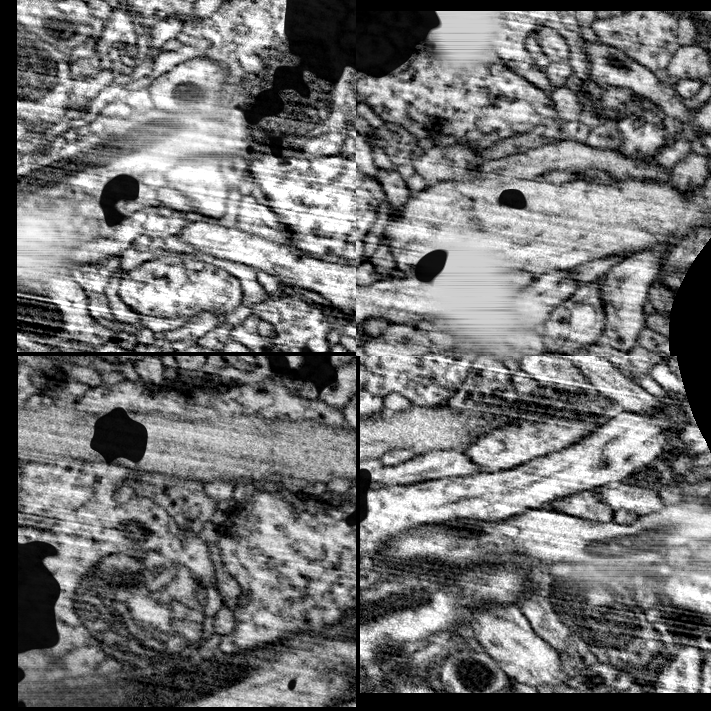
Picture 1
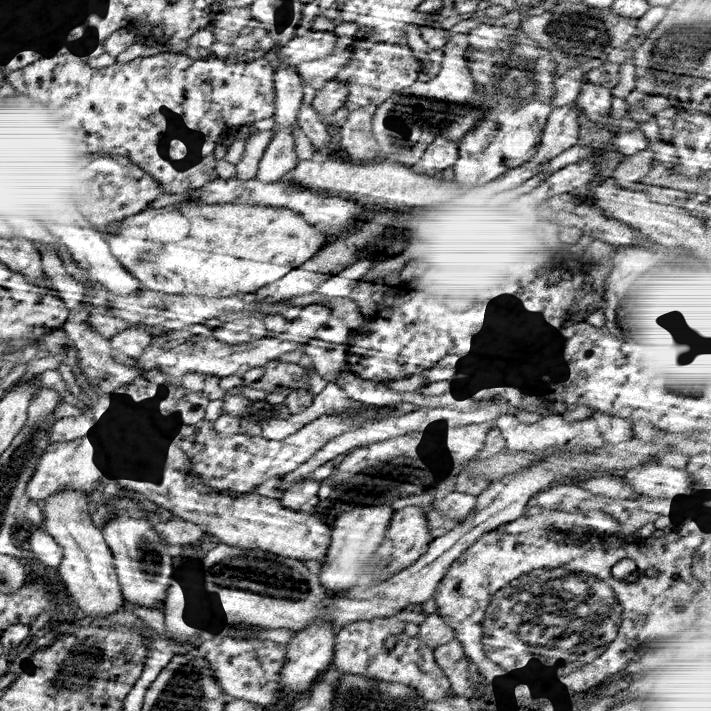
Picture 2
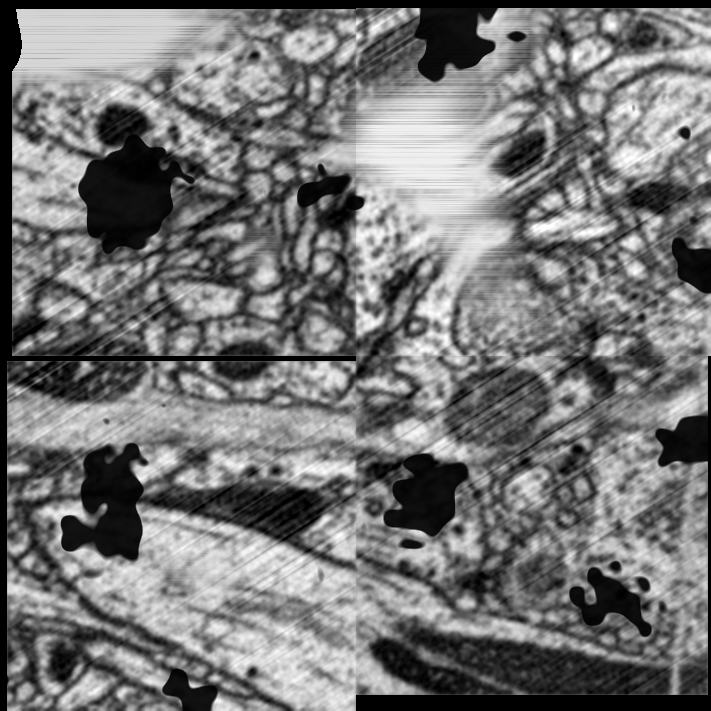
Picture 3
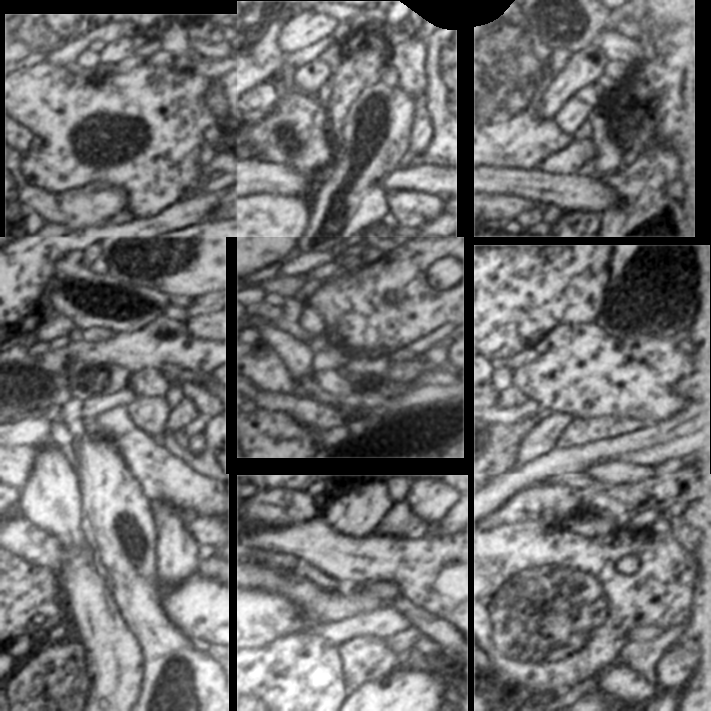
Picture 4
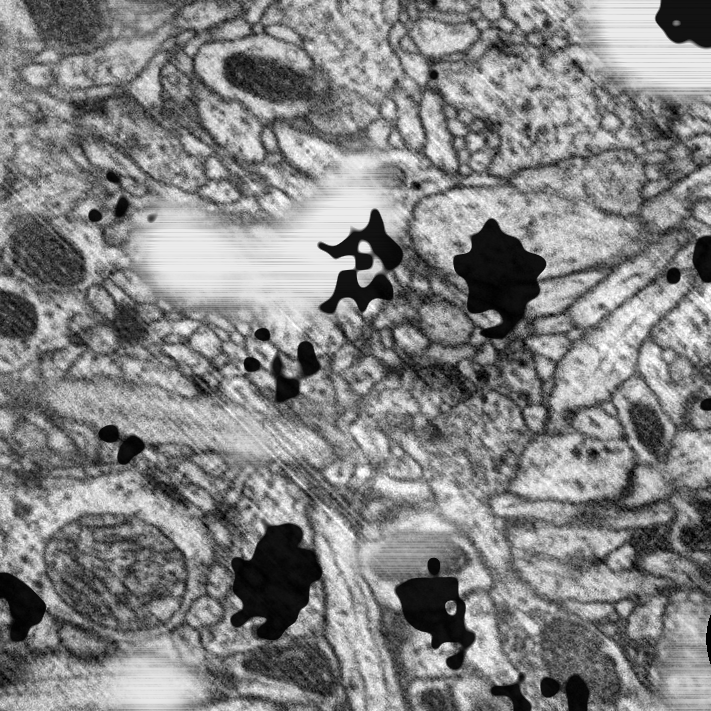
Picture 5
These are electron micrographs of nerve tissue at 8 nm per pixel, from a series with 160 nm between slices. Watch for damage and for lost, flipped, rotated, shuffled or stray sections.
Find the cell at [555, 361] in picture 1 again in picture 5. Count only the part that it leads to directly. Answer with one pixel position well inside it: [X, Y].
[594, 423]

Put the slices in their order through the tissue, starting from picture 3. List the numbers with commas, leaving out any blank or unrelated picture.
3, 1, 5, 2, 4

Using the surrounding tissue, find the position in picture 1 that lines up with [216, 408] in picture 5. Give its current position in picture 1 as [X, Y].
[218, 430]

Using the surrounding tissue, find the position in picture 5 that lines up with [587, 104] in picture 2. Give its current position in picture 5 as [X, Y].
[140, 53]

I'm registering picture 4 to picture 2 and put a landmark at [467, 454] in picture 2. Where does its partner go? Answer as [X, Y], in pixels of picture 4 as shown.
[454, 429]

